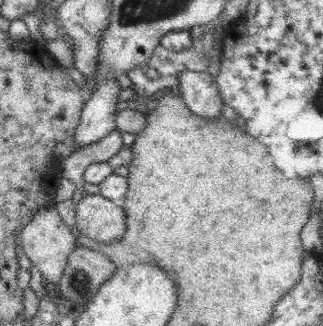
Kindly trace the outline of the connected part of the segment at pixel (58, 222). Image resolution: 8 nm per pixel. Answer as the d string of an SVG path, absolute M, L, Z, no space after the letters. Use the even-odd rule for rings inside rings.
M44 207L24 225L18 239L31 264L38 268L44 280L58 284L64 275L69 254L77 247L75 229L62 221L56 208Z

